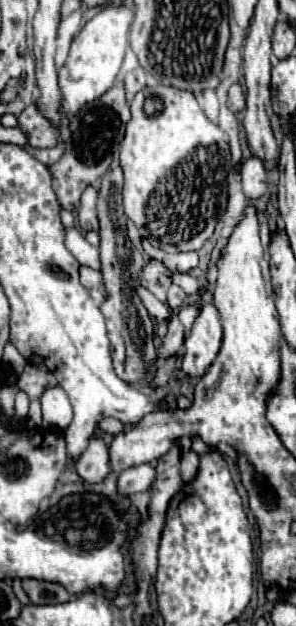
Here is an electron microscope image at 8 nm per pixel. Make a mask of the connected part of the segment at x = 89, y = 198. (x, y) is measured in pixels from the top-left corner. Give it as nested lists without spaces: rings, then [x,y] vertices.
[[[88,185],[80,197],[80,207],[78,207],[78,221],[80,221],[80,227],[84,231],[88,229],[94,229],[98,231],[98,219],[96,219],[96,197],[98,197],[98,191]]]

